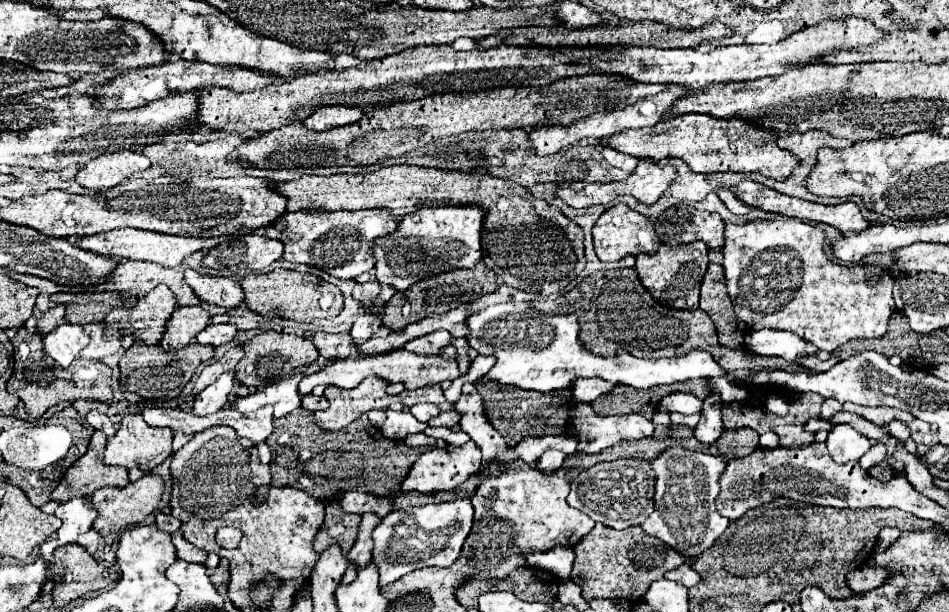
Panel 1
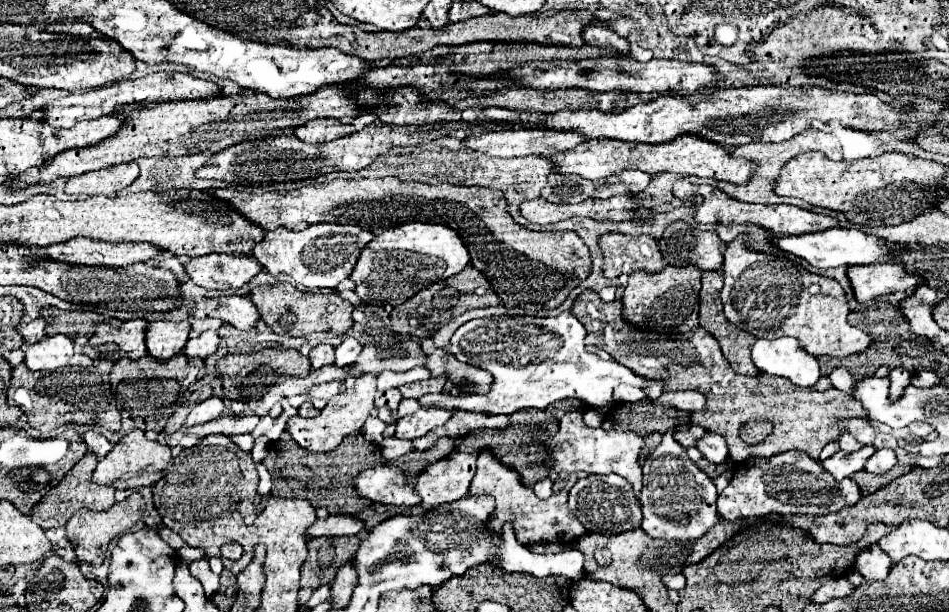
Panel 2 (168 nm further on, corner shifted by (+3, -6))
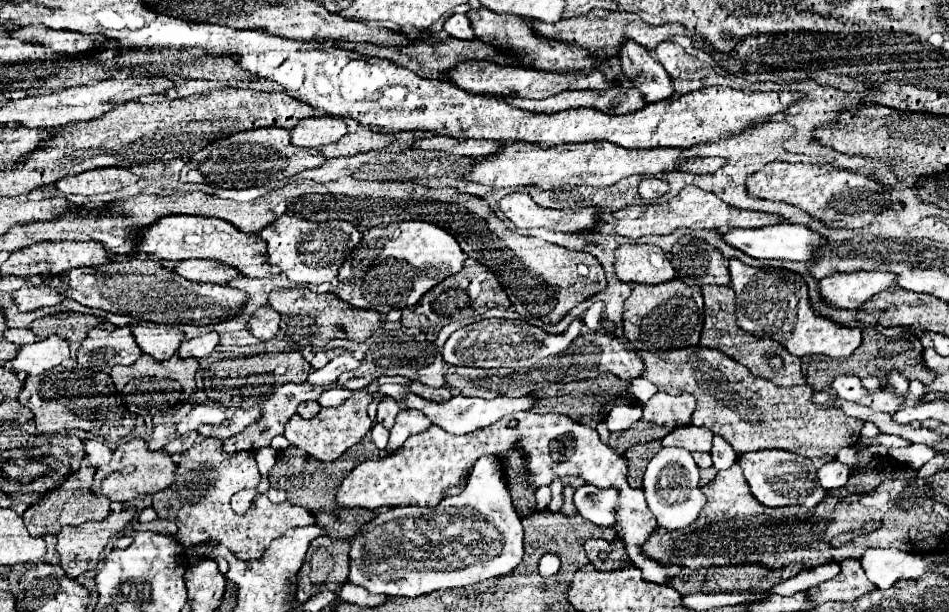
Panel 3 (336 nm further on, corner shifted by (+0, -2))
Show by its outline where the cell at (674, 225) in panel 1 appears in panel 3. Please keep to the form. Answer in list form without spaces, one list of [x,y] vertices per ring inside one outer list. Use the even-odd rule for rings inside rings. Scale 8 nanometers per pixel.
[[[684,236],[672,248],[670,262],[676,276],[688,286],[730,286],[728,260],[710,244]]]

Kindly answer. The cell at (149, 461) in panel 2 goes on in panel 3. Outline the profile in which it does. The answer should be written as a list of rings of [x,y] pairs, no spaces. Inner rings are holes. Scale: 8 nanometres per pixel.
[[[134,438],[126,444],[120,444],[112,460],[96,470],[90,490],[98,496],[110,498],[112,502],[128,502],[138,496],[156,494],[170,488],[174,484],[174,472],[176,472],[176,464],[166,452],[150,452],[144,440]]]

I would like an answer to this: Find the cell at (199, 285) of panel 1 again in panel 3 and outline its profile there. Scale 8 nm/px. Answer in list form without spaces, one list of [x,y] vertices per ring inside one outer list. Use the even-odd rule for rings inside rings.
[[[264,306],[250,318],[248,328],[256,338],[268,342],[278,334],[278,324],[280,324],[280,314],[270,306]]]

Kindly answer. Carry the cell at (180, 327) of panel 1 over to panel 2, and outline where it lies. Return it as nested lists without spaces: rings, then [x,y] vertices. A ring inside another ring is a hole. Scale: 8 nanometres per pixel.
[[[159,320],[147,326],[147,350],[157,360],[169,360],[179,354],[189,340],[191,324],[189,322],[171,322]]]

